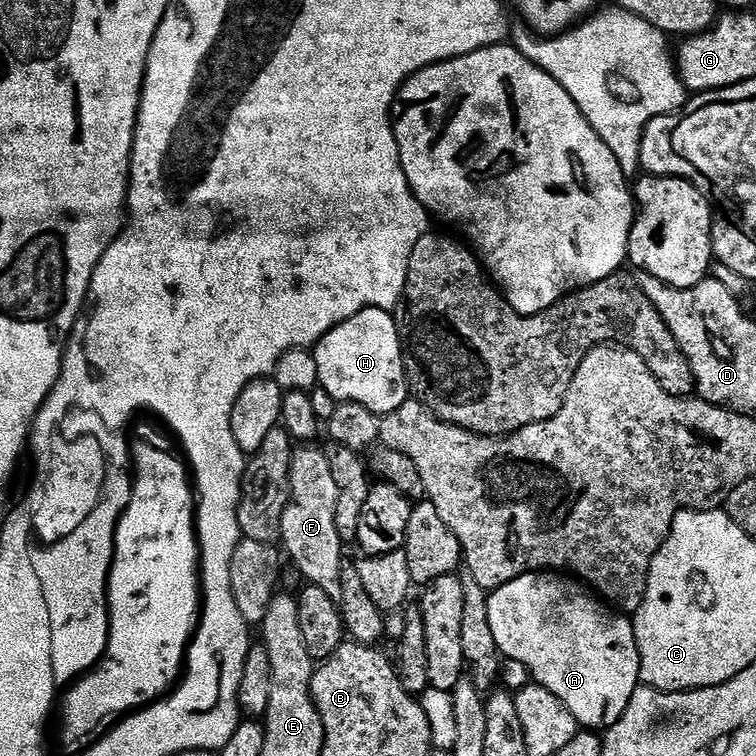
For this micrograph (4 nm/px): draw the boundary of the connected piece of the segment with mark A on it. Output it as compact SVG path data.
M552 570L547 572L527 572L525 576L514 578L514 582L506 582L506 586L496 588L490 593L488 605L490 606L490 630L494 634L494 642L498 642L498 650L501 657L514 662L522 662L522 666L526 666L526 670L530 670L533 681L541 684L546 690L550 690L550 694L554 694L554 698L558 698L558 702L562 702L562 706L566 706L566 710L570 710L570 714L574 714L577 725L581 729L607 730L614 726L614 722L618 722L618 718L622 718L622 714L626 710L634 690L641 687L640 655L638 654L638 642L636 641L636 625L627 615L613 610L603 599L593 595L581 581L571 575L557 574Z

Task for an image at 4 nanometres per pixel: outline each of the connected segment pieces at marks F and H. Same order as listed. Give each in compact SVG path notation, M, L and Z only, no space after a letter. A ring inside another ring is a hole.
M300 446L293 451L290 462L290 486L292 491L282 518L282 534L279 543L292 561L291 567L299 570L308 584L326 590L337 602L342 598L342 570L346 563L346 541L338 534L338 482L334 482L334 470L330 470L327 451L322 447Z
M367 308L354 318L342 322L337 328L331 328L314 346L318 362L319 387L330 394L337 402L361 404L366 410L374 410L376 416L382 417L398 410L398 406L410 399L408 375L404 369L404 345L400 343L400 325L395 315L386 308Z

